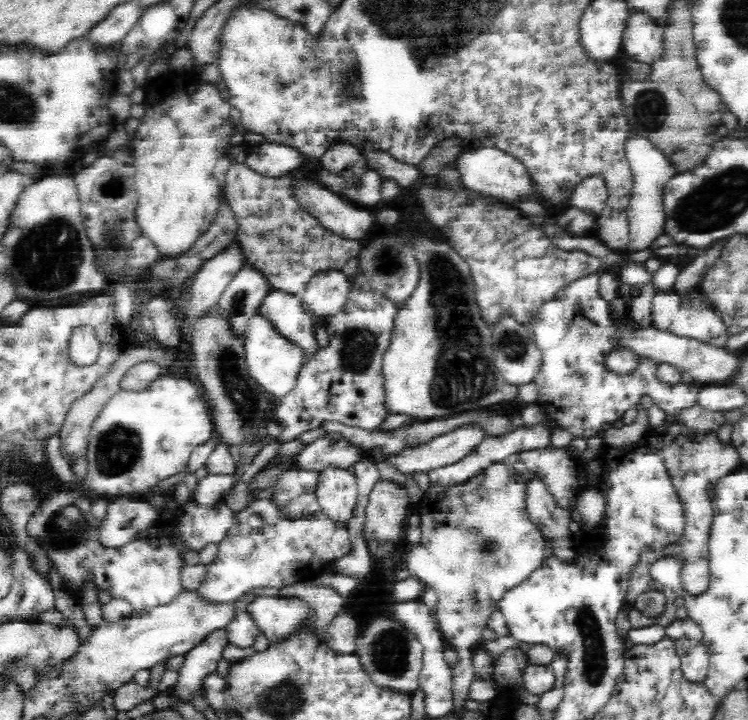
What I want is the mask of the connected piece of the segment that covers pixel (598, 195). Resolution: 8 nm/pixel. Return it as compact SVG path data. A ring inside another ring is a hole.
M590 177L577 184L570 195L570 204L592 216L596 222L606 204L606 187L600 177Z

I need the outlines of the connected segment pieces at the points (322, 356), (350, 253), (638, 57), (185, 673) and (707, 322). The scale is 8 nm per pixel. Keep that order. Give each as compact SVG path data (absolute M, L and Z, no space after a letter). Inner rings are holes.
M361 273L352 277L350 282L351 290L343 310L330 316L327 323L329 346L320 350L313 361L303 364L294 388L275 402L272 414L274 424L282 428L280 434L276 438L270 434L246 436L233 450L239 466L252 464L258 452L268 444L290 442L299 438L302 432L318 429L322 422L340 422L373 431L378 430L389 415L394 415L386 398L383 358L390 348L399 307L386 295L374 290Z
M235 161L230 162L224 177L223 192L234 211L236 239L240 242L244 262L266 278L271 291L300 296L316 274L341 271L346 261L357 257L363 249L365 240L338 238L314 218L302 213L286 192L286 177L270 178L251 169L245 162ZM232 172L248 174L248 178L232 178Z
M628 14L621 48L627 58L651 65L662 56L663 28L649 14Z
M224 629L210 631L204 638L202 638L202 640L200 640L200 642L198 642L198 644L196 644L194 648L192 648L192 650L185 652L184 654L185 660L183 662L183 665L178 670L179 677L177 679L177 683L172 688L168 687L165 690L166 693L171 693L171 695L173 696L181 696L184 702L190 702L190 703L192 700L192 694L194 694L196 690L202 690L202 692L204 691L204 695L205 695L205 690L204 690L204 686L202 685L202 681L203 679L206 678L208 674L216 671L217 664L222 658L222 650L227 644L228 644L228 639L226 639L226 631L224 631Z
M658 292L653 297L650 324L654 328L674 332L678 336L696 339L717 348L726 347L730 336L722 317L713 308L708 308L706 304L702 304L700 299L681 300L671 292Z

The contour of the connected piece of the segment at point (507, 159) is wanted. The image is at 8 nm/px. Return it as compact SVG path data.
M486 146L486 148L476 148L476 150L464 150L449 164L450 169L454 171L454 177L458 177L458 184L475 193L495 196L510 204L516 202L516 198L522 192L533 194L533 190L530 189L530 179L526 176L522 163L511 154L506 154L506 151L498 150L498 148Z

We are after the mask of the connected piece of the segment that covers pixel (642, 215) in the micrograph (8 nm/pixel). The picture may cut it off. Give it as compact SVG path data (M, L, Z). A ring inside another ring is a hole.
M632 131L631 136L627 138L625 149L634 179L633 197L627 212L629 224L627 250L638 252L638 250L652 246L652 242L658 236L665 234L666 213L662 208L663 194L668 181L678 174L678 169L661 150L651 143L645 134Z

